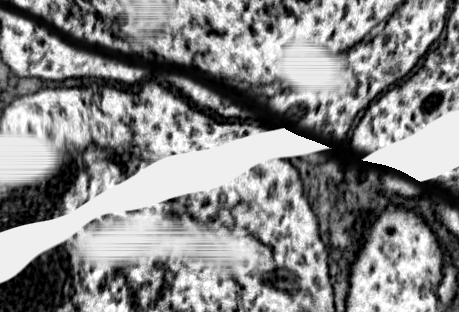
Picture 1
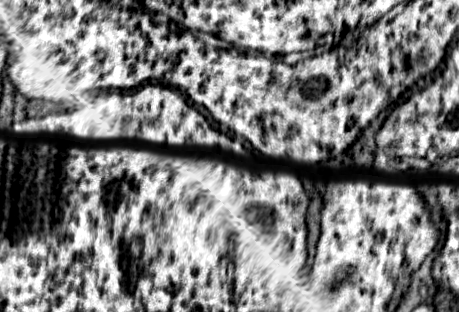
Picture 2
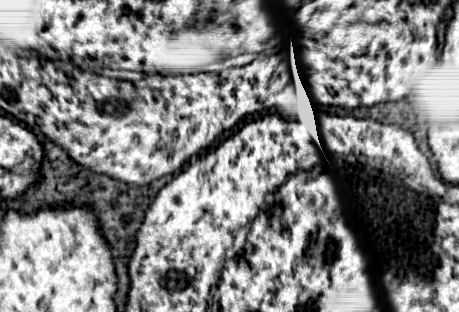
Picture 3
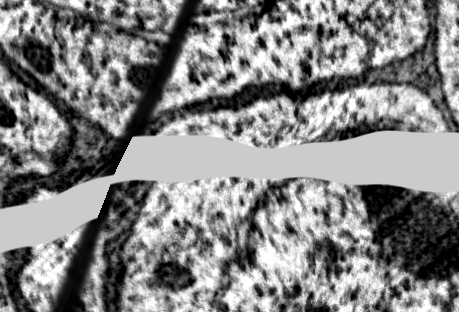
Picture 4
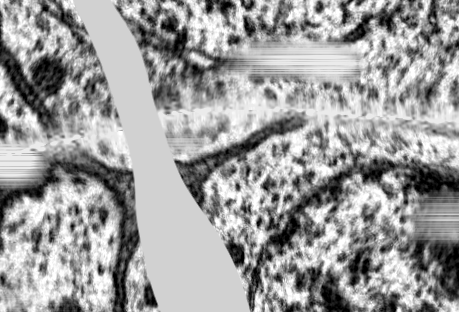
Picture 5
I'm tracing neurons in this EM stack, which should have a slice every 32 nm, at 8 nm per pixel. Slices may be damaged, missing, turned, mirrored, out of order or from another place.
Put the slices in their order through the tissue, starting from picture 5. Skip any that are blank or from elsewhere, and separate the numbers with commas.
5, 4, 3, 2, 1

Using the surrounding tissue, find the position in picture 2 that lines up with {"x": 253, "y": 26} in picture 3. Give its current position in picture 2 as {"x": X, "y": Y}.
{"x": 198, "y": 0}

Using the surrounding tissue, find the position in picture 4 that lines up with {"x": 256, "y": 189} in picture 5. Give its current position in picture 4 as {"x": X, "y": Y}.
{"x": 208, "y": 193}

